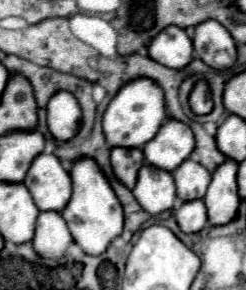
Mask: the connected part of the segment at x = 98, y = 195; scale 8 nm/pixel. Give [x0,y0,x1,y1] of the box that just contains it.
[61,156,123,254]

